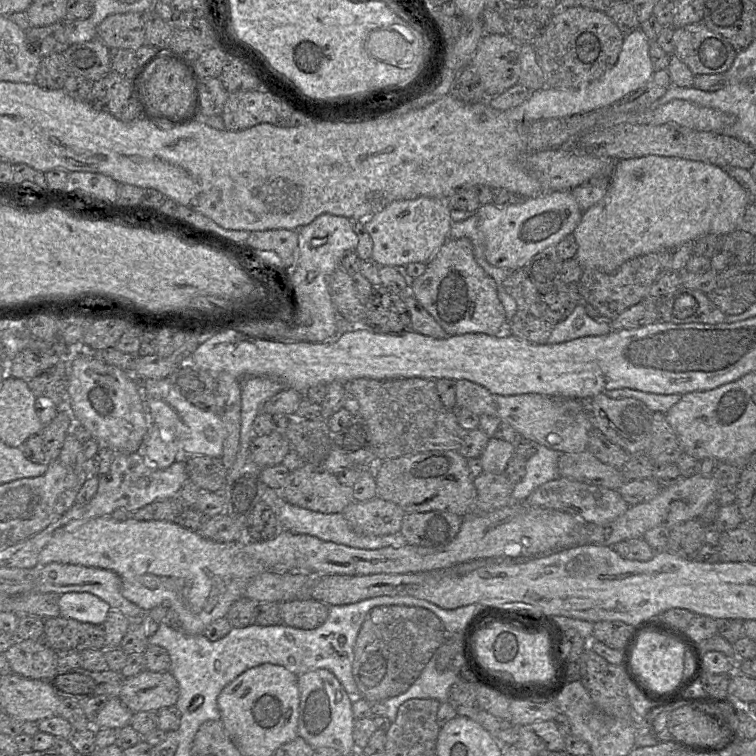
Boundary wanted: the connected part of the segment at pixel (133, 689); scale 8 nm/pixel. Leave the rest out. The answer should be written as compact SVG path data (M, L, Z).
M144 669L124 679L118 698L133 713L158 712L176 706L179 694L179 683L170 671Z

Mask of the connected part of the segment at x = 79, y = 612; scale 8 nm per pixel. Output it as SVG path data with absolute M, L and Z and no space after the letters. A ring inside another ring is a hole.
M69 592L59 595L60 616L82 623L103 625L111 610L104 600L90 593Z

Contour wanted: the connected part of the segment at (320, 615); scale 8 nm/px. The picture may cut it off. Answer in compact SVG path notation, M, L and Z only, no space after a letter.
M317 600L281 603L282 623L302 630L315 630L328 618L330 606Z

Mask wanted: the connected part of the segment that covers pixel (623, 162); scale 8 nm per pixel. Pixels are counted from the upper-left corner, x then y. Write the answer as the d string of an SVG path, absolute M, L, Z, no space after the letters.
M649 155L634 159L621 159L615 163L614 171L610 177L606 194L599 202L583 212L579 224L572 233L575 236L578 245L578 250L574 258L576 258L583 269L595 269L610 274L615 272L623 263L635 257L660 252L685 242L692 242L696 238L707 234L717 234L722 236L730 234L731 232L737 230L738 221L746 207L751 202L750 196L746 190L743 189L736 180L730 177L725 169L716 165L677 157L656 155Z

